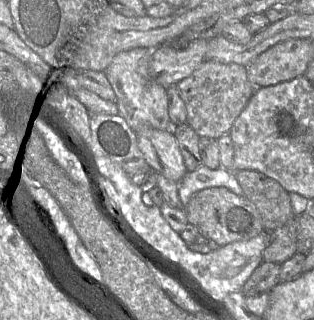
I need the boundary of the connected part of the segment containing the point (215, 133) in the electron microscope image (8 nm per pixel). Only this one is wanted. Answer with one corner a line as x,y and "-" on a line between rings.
205,61
189,77
178,84
178,93
187,110
186,123
200,136
217,140
228,134
234,121
255,92
245,66

